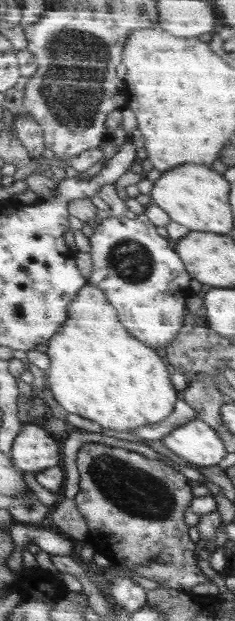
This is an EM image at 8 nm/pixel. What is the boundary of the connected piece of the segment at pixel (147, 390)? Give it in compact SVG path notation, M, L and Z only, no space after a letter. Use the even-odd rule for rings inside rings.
M90 283L73 304L68 323L48 343L47 354L52 359L49 385L58 403L68 412L121 433L133 433L135 429L167 420L183 397L173 383L174 370L167 359L157 353L157 348L147 345L125 327L104 289Z

